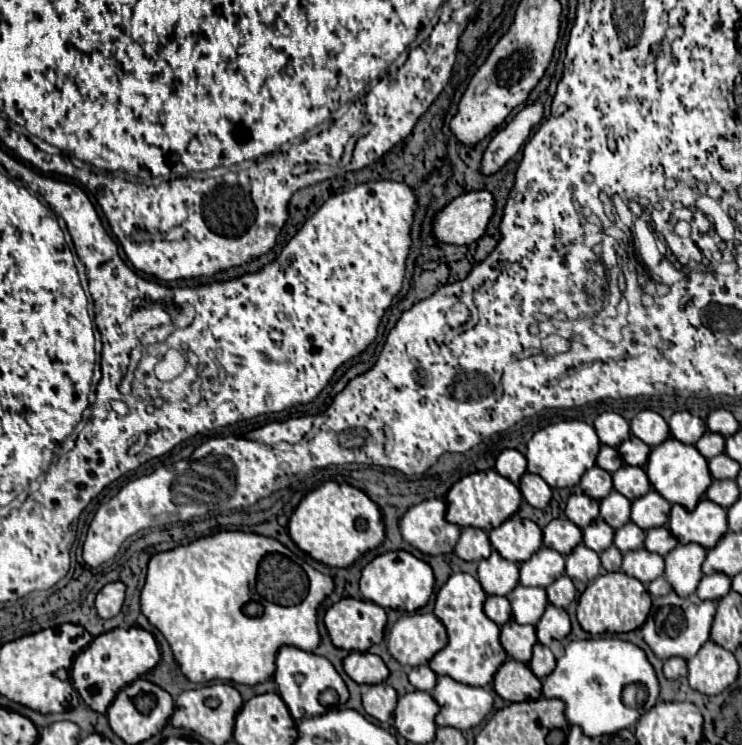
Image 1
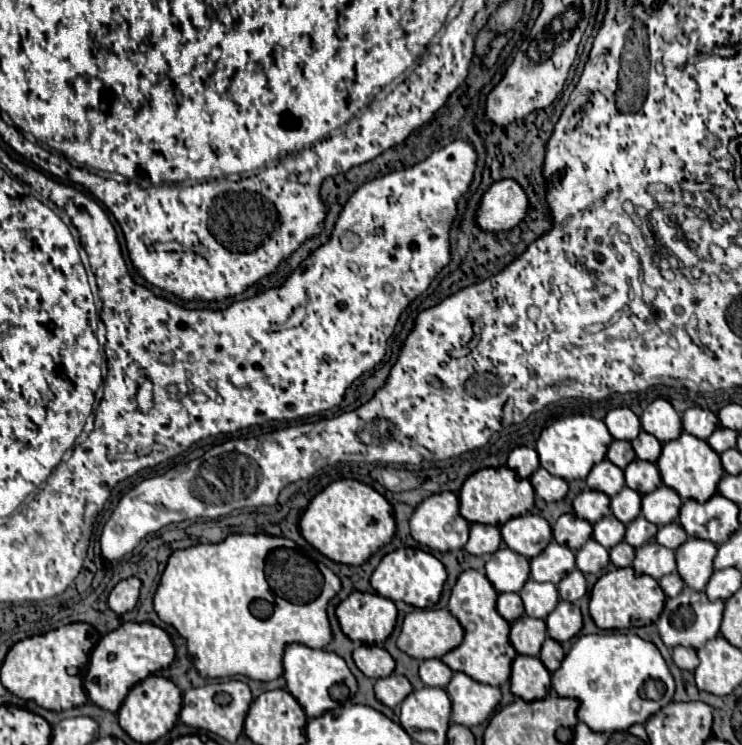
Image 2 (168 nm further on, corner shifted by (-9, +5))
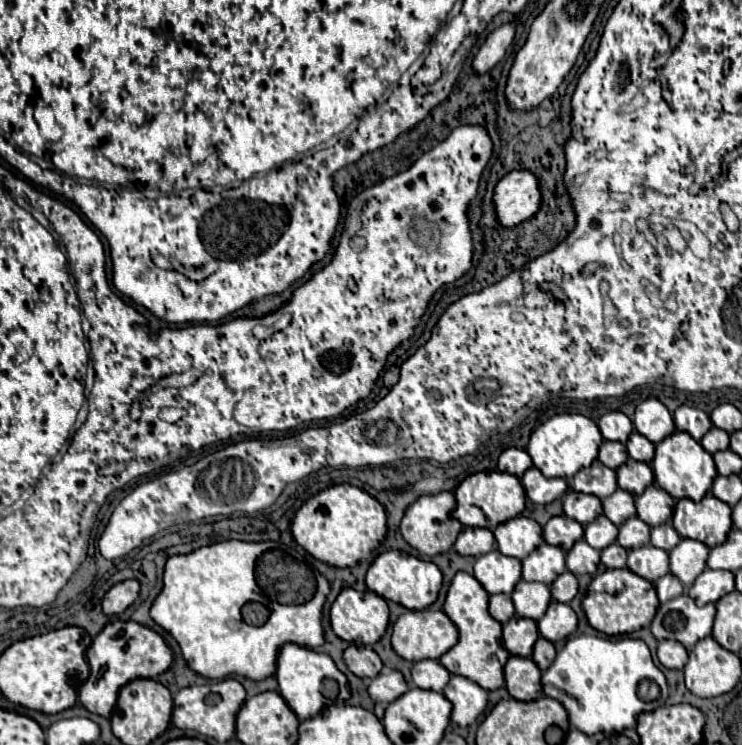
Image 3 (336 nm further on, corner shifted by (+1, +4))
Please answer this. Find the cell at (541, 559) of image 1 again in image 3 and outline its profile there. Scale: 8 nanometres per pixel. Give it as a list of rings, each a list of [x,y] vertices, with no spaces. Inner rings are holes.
[[[543,541],[521,563],[525,581],[539,581],[549,585],[553,579],[557,579],[557,575],[561,575],[561,571],[565,571],[565,553],[561,547],[549,547],[549,543]]]

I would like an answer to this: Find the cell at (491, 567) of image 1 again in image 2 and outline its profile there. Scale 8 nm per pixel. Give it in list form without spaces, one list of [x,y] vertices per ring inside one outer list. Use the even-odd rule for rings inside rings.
[[[505,546],[491,554],[485,570],[497,592],[519,592],[529,580],[529,560]]]

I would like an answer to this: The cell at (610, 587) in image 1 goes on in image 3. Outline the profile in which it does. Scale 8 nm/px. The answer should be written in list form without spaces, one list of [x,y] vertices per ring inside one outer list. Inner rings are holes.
[[[627,567],[623,569],[607,569],[605,573],[597,575],[583,597],[583,609],[589,619],[589,625],[605,635],[621,635],[633,633],[641,627],[649,625],[653,615],[657,613],[659,599],[651,581],[631,573]]]

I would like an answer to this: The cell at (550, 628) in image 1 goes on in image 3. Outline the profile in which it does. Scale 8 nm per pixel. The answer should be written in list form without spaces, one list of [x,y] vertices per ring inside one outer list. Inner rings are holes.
[[[551,601],[545,615],[537,621],[541,637],[549,639],[551,643],[569,637],[577,629],[577,615],[567,603]]]

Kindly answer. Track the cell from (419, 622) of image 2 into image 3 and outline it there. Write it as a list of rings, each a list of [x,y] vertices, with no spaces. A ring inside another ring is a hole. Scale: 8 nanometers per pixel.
[[[423,609],[423,611],[407,611],[403,613],[395,625],[391,635],[391,645],[395,653],[407,661],[421,661],[421,659],[439,659],[445,651],[449,651],[457,643],[457,627],[443,611]]]

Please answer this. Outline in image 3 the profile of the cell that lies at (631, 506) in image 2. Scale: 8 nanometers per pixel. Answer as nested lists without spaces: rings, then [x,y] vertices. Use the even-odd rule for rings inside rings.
[[[617,489],[613,495],[603,499],[603,513],[607,515],[607,519],[611,523],[615,523],[617,527],[635,515],[635,503],[633,503],[633,495],[629,495],[623,489]]]

